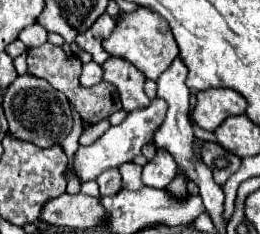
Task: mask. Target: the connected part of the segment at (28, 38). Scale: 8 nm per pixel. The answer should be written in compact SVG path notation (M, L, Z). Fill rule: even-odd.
M32 24L32 26L24 28L18 38L20 38L28 48L34 48L34 46L42 46L42 44L48 40L48 34L46 34L44 26Z

